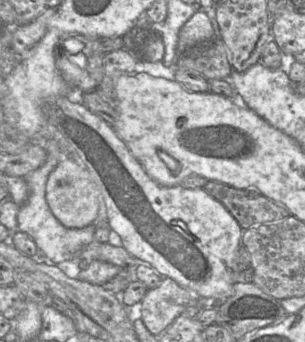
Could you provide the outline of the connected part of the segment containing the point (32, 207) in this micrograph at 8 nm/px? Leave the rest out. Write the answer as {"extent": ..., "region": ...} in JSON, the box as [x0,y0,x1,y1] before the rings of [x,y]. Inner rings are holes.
{"extent":[17,139,96,264],"region":[[[54,139],[30,141],[41,144],[46,150],[47,157],[40,167],[25,178],[29,195],[26,202],[19,208],[17,230],[27,233],[54,264],[60,264],[74,257],[79,257],[80,252],[94,240],[96,227],[95,224],[91,224],[79,229],[67,228],[54,216],[46,201],[46,185],[50,173],[63,158],[61,149]]]}

